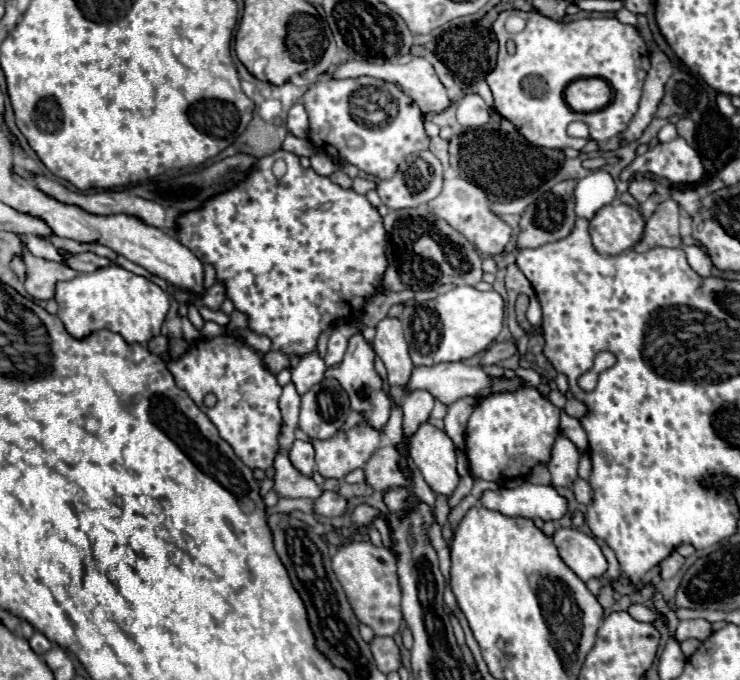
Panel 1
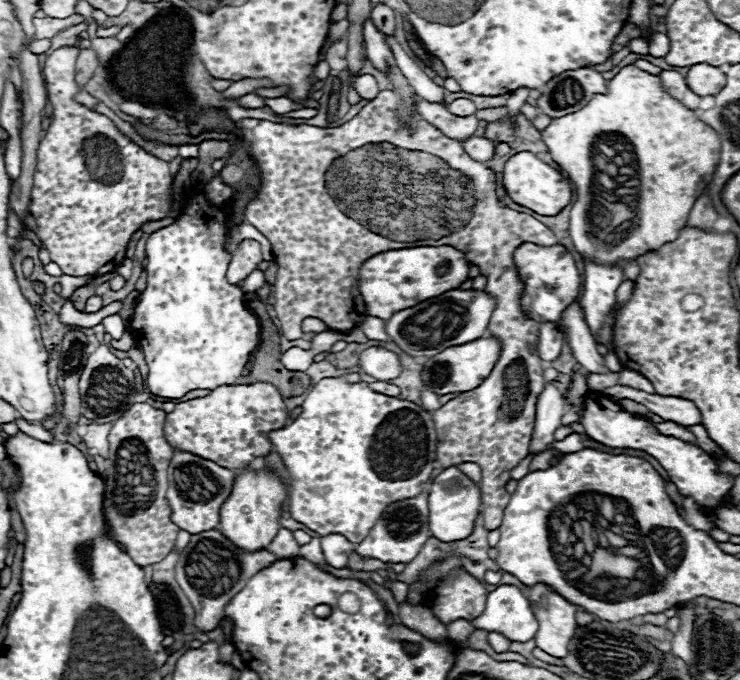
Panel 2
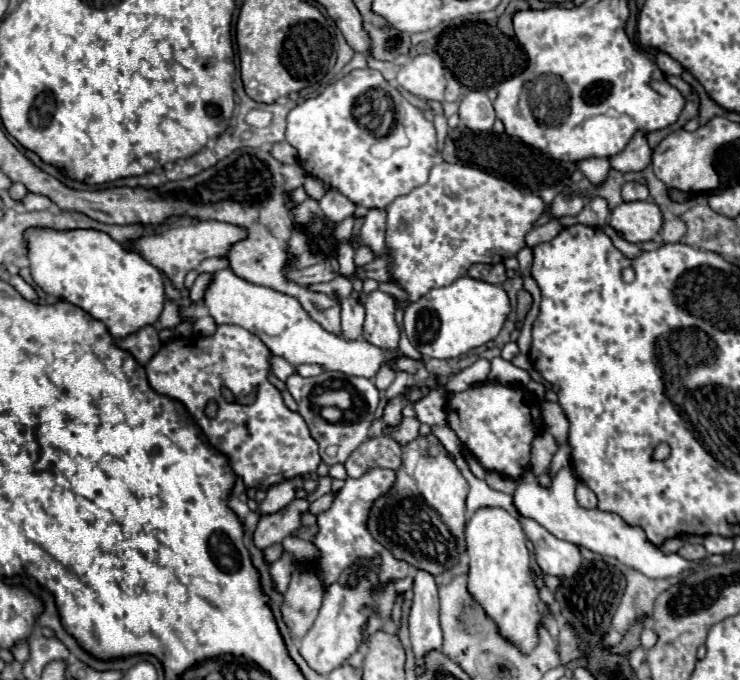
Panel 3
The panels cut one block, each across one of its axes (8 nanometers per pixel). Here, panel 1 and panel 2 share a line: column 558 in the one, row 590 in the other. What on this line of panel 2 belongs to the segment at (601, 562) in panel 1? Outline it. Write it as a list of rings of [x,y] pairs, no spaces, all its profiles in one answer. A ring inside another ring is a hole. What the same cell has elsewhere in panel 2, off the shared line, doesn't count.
[[[546,584],[530,586],[530,594],[526,596],[538,620],[538,632],[534,636],[536,646],[554,658],[568,656],[568,644],[576,630],[574,616],[578,606],[564,600]]]

